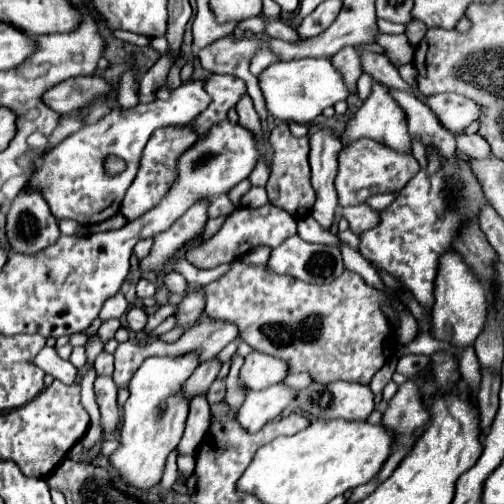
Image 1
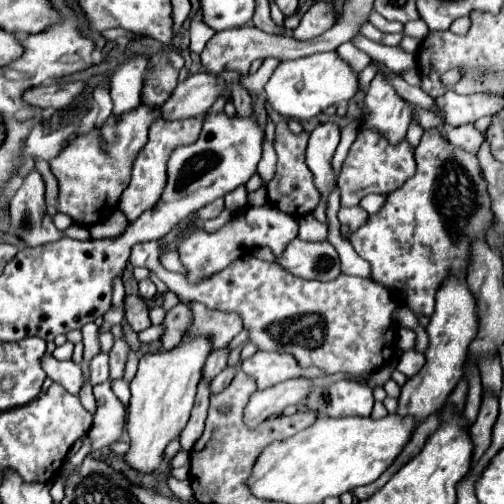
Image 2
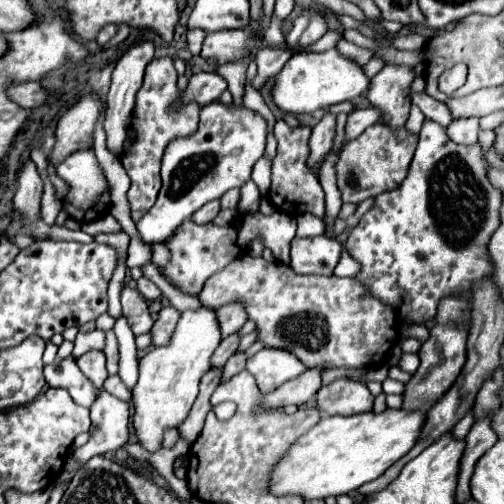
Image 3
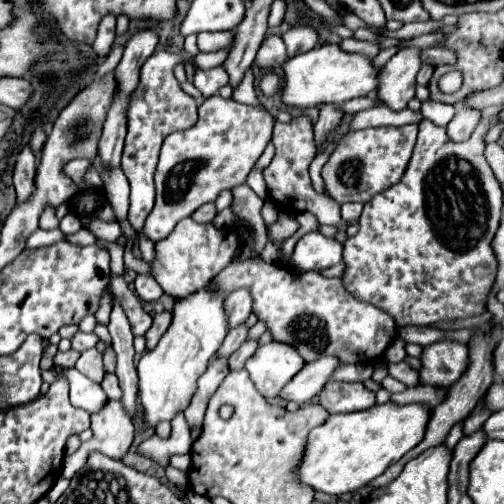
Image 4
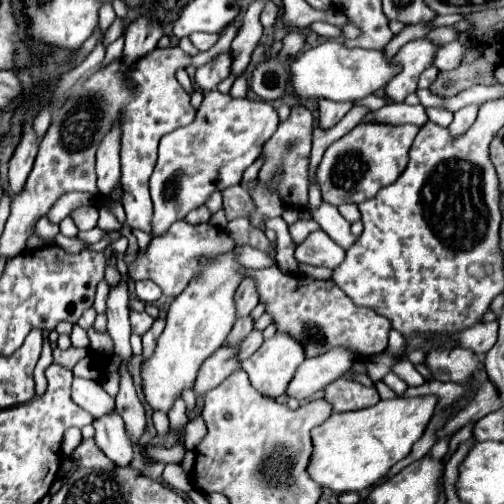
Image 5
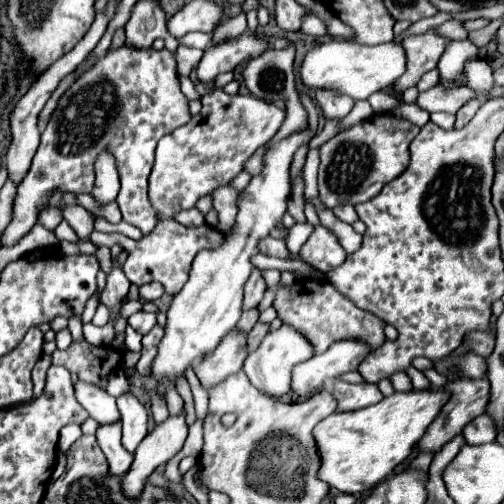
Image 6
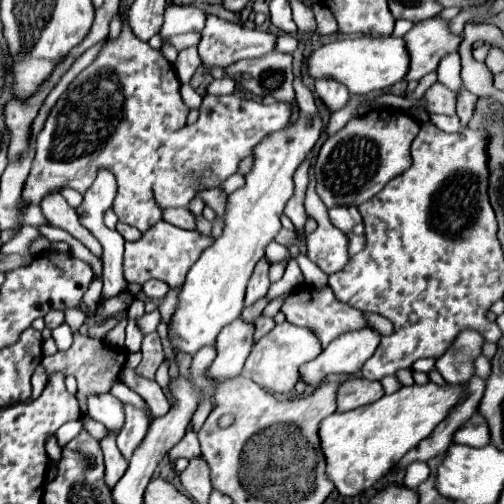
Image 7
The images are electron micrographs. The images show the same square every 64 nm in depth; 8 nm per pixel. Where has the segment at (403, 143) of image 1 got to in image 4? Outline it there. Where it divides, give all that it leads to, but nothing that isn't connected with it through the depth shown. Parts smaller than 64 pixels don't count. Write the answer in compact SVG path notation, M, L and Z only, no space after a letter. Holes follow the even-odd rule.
M406 46L400 48L382 68L378 100L392 110L406 108L408 100L416 90L416 74L422 68L422 48Z

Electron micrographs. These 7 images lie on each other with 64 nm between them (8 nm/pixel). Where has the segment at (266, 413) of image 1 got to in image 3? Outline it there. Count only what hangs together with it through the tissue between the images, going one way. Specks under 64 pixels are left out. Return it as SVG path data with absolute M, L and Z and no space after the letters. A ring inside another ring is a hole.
M308 368L298 378L292 378L278 386L274 392L262 396L262 404L266 408L282 408L288 404L308 404L314 400L316 392L322 386L322 374L326 368Z

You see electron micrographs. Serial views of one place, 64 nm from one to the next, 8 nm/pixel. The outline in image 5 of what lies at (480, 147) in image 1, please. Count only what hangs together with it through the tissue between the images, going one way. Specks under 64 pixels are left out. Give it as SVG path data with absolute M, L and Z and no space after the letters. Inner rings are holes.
M478 106L460 108L460 110L454 114L454 122L448 126L448 130L450 130L454 136L464 134L464 132L472 126L472 122L476 120L476 114L478 114Z

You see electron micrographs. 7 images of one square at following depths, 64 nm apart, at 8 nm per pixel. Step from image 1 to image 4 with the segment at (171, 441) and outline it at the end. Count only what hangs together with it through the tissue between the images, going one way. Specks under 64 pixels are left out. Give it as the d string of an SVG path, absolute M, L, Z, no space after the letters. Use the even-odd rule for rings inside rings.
M210 284L178 298L172 308L172 324L160 338L152 352L146 352L138 362L138 394L144 406L144 418L154 428L160 420L172 420L178 412L186 410L196 390L198 376L206 370L208 360L220 348L228 334L228 314L224 308L226 292L214 290Z

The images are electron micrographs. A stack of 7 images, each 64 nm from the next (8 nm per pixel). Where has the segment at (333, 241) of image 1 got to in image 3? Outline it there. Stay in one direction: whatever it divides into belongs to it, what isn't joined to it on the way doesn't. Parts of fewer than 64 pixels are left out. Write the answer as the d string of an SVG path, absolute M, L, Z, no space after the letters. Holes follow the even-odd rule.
M300 214L300 216L296 216L296 220L298 220L298 232L296 232L296 238L310 238L310 236L324 234L326 224L324 224L318 216L312 216L312 214Z

